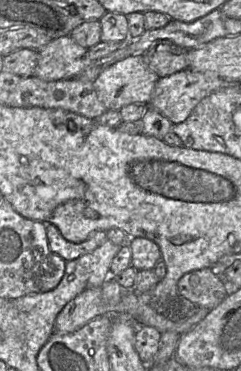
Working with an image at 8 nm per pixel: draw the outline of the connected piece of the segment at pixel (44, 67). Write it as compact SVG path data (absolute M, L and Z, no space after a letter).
M68 35L52 39L38 51L34 75L47 82L75 78L91 62L88 49Z

